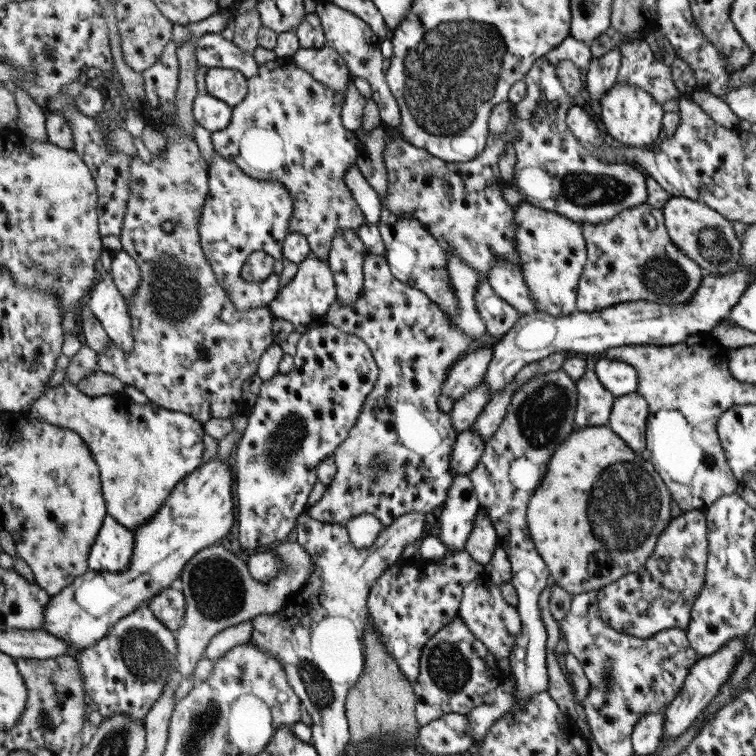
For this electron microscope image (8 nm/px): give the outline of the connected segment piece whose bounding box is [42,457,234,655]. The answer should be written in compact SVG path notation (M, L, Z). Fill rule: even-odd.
M213 457L211 461L201 464L194 472L179 480L157 514L132 531L134 534L133 552L131 552L131 561L129 561L127 569L121 573L86 571L84 574L76 576L71 584L68 584L56 595L49 597L42 612L42 630L68 642L73 648L72 655L76 655L84 648L90 647L102 639L119 619L133 612L139 606L143 606L146 601L149 602L164 588L177 585L181 568L196 552L218 543L227 536L229 529L233 526L232 471L226 467L225 462L219 462L217 457Z

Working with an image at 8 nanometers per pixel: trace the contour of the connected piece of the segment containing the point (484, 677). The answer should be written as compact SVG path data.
M458 616L444 624L427 640L420 652L418 677L412 685L416 699L414 715L419 726L447 713L465 715L482 705L483 694L494 690L502 680L495 661L494 656L481 641L475 640Z

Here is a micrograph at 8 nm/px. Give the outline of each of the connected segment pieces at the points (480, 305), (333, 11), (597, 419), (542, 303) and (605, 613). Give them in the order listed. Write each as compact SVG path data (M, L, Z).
M486 280L476 284L475 308L485 325L485 336L492 342L499 340L521 316L510 304L501 300Z
M319 1L315 6L314 14L319 18L326 44L345 61L350 76L366 80L371 88L371 100L376 104L380 122L389 127L398 127L399 109L389 92L388 86L385 85L383 75L383 57L379 52L381 39L367 24L363 23L363 20L359 20L351 12L346 12L333 4Z
M585 367L584 373L574 381L576 407L574 427L606 426L614 396L597 380L593 368Z
M521 201L514 209L516 253L524 283L539 312L565 316L575 312L576 288L586 248L579 225L556 212Z
M704 511L675 513L658 536L644 566L596 591L598 617L617 632L645 638L663 629L686 630L690 610L701 590L707 560Z

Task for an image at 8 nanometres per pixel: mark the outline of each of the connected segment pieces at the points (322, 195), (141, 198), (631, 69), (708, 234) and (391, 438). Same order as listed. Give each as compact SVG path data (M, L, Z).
M276 56L258 65L257 73L246 79L247 91L243 100L232 107L229 124L223 130L211 132L210 141L213 151L240 168L241 172L257 180L281 183L290 192L293 206L285 234L293 231L303 233L311 254L325 261L338 228L356 231L365 223L360 208L343 182L344 170L353 164L359 146L355 132L341 124L344 96L315 82L303 71L287 56Z
M179 131L174 134L172 139L166 139L166 149L158 156L153 157L150 162L143 162L137 155L130 157L130 187L126 200L125 214L121 232L118 234L121 250L126 252L137 265L139 270L139 282L132 292L126 308L128 309L130 322L130 335L132 336L132 349L124 351L120 349L115 342L109 341L104 352L97 351L96 371L104 372L114 376L124 385L135 387L141 394L144 394L149 402L158 407L172 410L183 411L183 414L191 416L197 423L203 425L207 420L213 418L230 419L232 415L247 411L247 404L242 399L241 385L253 374L256 374L256 366L260 359L261 353L271 344L273 344L274 336L272 335L272 320L274 319L269 309L265 306L248 308L240 311L234 307L231 299L226 295L223 287L219 286L215 275L209 266L208 260L203 254L201 243L199 240L197 223L199 223L199 215L201 215L201 207L203 206L205 195L207 194L207 162L198 151L195 141L185 132Z
M644 40L621 41L617 47L620 59L616 82L619 85L639 87L660 105L681 95L671 82L670 68L652 55Z
M670 196L660 209L669 240L695 264L703 273L728 274L740 266L741 243L729 221L711 210L705 204L683 197Z
M366 251L366 255L363 257L362 262L362 289L360 295L352 302L352 304L338 304L336 299L330 304L328 312L324 314L325 324L340 328L343 332L351 333L352 335L358 336L371 351L372 357L374 358L376 367L378 368L378 377L373 383L369 394L367 394L364 403L362 404L361 410L357 415L357 420L353 424L353 428L349 430L347 437L343 442L339 443L332 452L333 463L335 463L336 472L333 478L326 485L325 491L323 492L322 498L311 506L305 508L307 513L313 520L318 520L322 523L335 523L338 525L344 525L351 517L369 512L381 524L384 526L390 525L399 516L407 514L408 512L418 512L425 514L432 508L442 506L445 501L447 489L451 485L452 478L454 477L449 472L449 462L451 449L456 440L456 434L453 432L453 425L451 425L451 417L449 413L443 412L438 406L438 396L441 395L441 387L445 380L447 371L454 361L462 356L467 348L470 348L470 336L464 335L457 327L452 327L448 320L444 317L444 312L436 304L433 304L427 296L423 294L419 289L411 288L411 285L403 284L402 281L397 280L388 269L386 258L381 254L371 254Z

